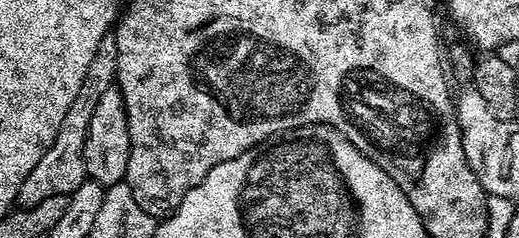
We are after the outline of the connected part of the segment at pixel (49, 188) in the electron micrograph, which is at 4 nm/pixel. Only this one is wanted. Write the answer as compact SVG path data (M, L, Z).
M107 35L100 43L92 63L88 63L88 75L84 75L84 83L80 87L80 95L68 107L68 115L64 115L64 123L60 123L60 131L56 131L56 139L48 151L32 167L32 175L20 183L17 204L25 207L44 203L52 195L73 195L80 187L80 183L87 181L86 164L84 163L84 143L88 135L88 123L92 123L92 111L96 111L96 103L100 95L108 91L115 84L118 72L116 71L116 43L113 36Z

